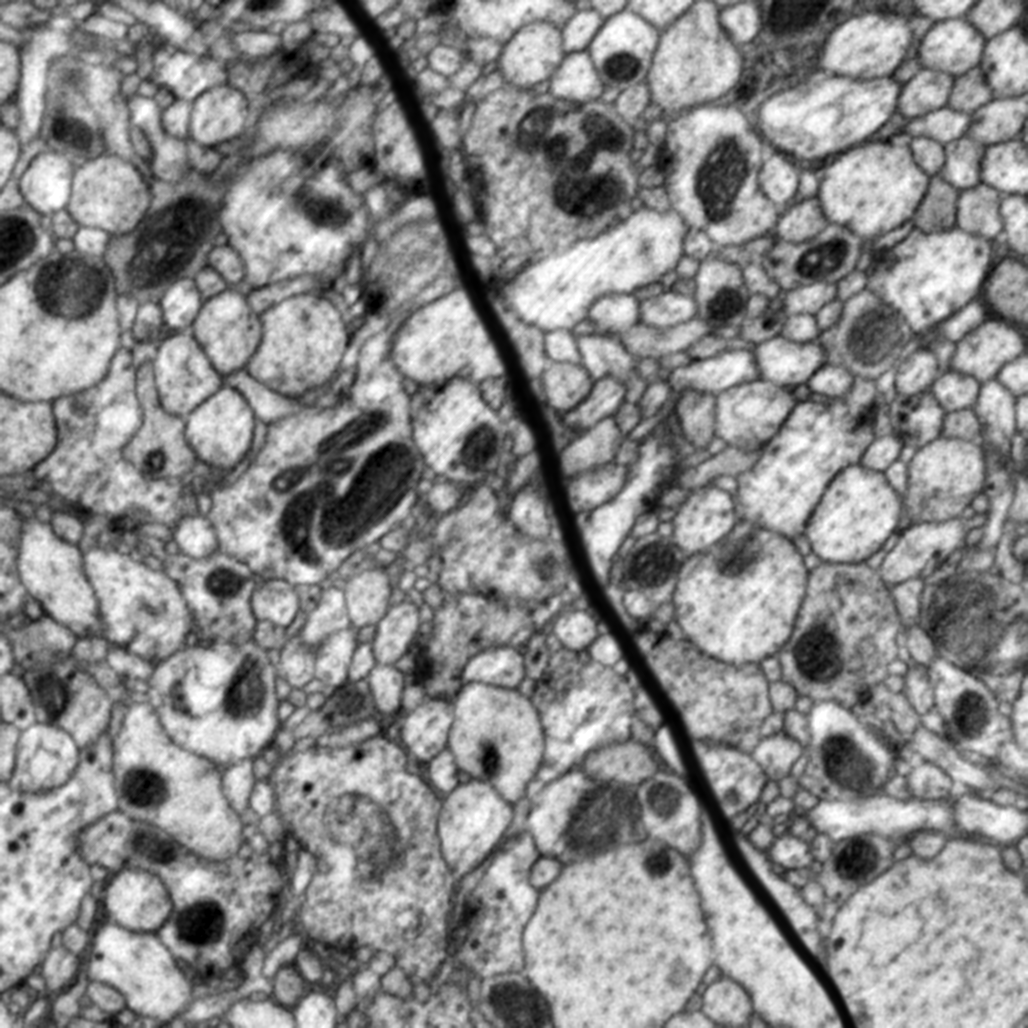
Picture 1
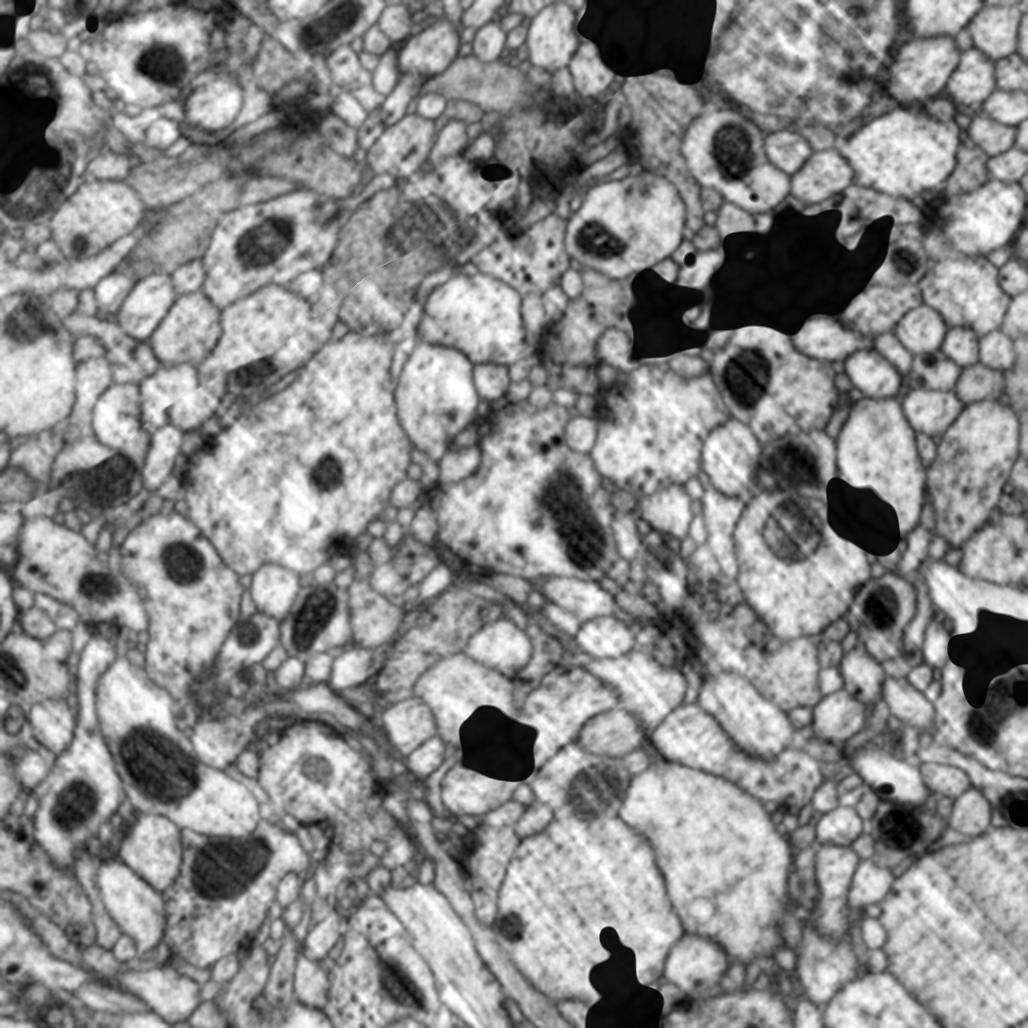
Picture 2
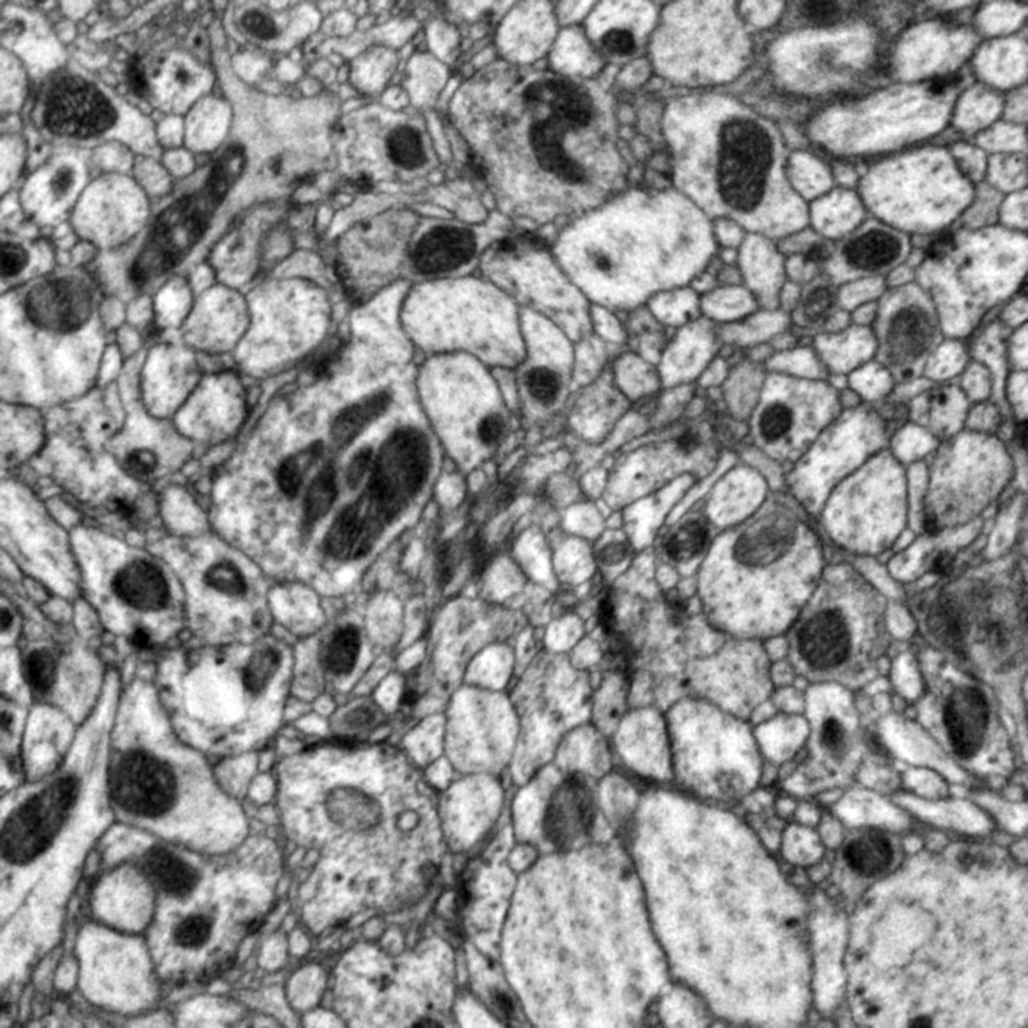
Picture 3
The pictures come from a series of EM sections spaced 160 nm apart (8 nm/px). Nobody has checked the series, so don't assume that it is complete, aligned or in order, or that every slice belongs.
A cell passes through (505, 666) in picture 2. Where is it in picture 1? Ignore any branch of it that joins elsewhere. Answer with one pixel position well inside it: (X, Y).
(503, 667)

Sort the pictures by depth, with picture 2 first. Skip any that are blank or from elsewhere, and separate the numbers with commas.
2, 3, 1

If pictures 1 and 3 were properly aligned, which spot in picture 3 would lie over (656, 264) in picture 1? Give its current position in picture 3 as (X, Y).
(692, 255)

